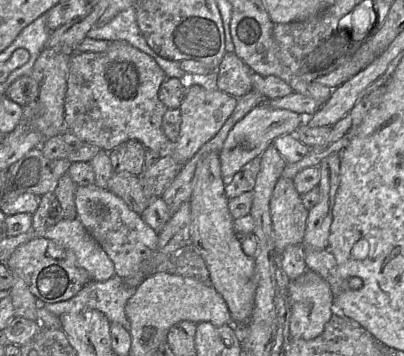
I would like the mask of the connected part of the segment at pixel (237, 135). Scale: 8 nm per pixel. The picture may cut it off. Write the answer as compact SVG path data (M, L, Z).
M265 102L253 108L233 126L219 152L221 177L224 185L249 161L260 157L277 137L294 134L304 121L305 117L296 112L273 108Z

